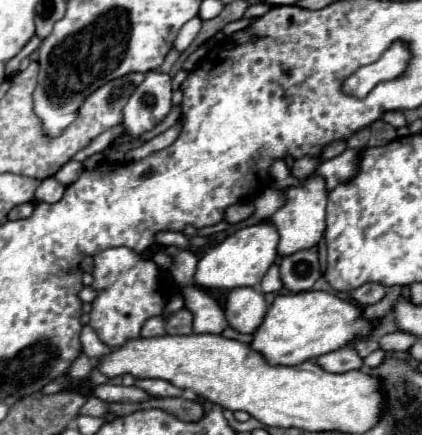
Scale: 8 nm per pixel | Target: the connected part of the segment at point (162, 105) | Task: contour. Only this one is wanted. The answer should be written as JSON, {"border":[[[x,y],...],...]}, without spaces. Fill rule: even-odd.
{"border":[[[149,71],[147,79],[135,89],[123,107],[123,133],[131,139],[141,139],[143,133],[157,127],[171,111],[171,77],[159,71]]]}

